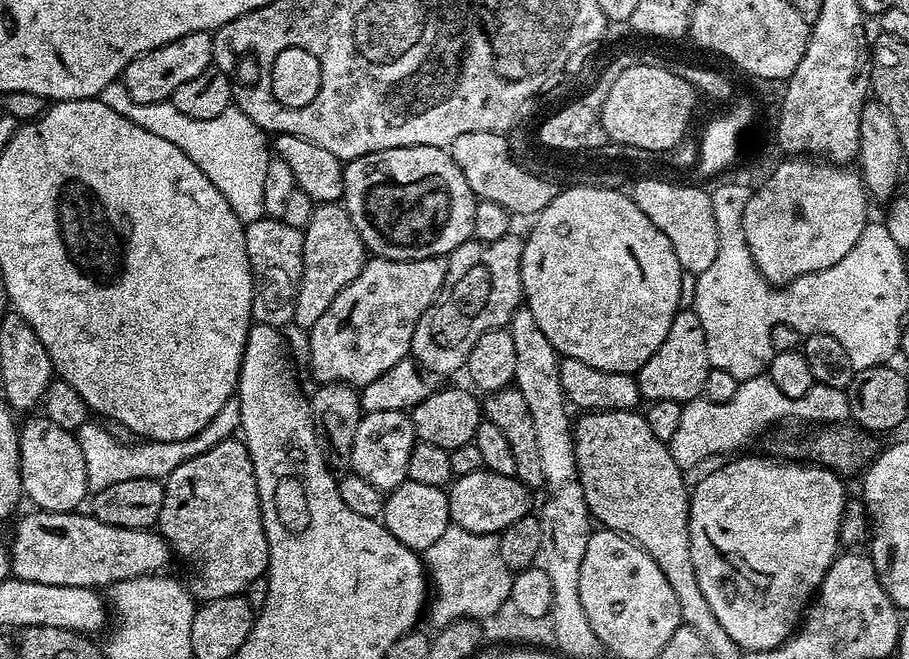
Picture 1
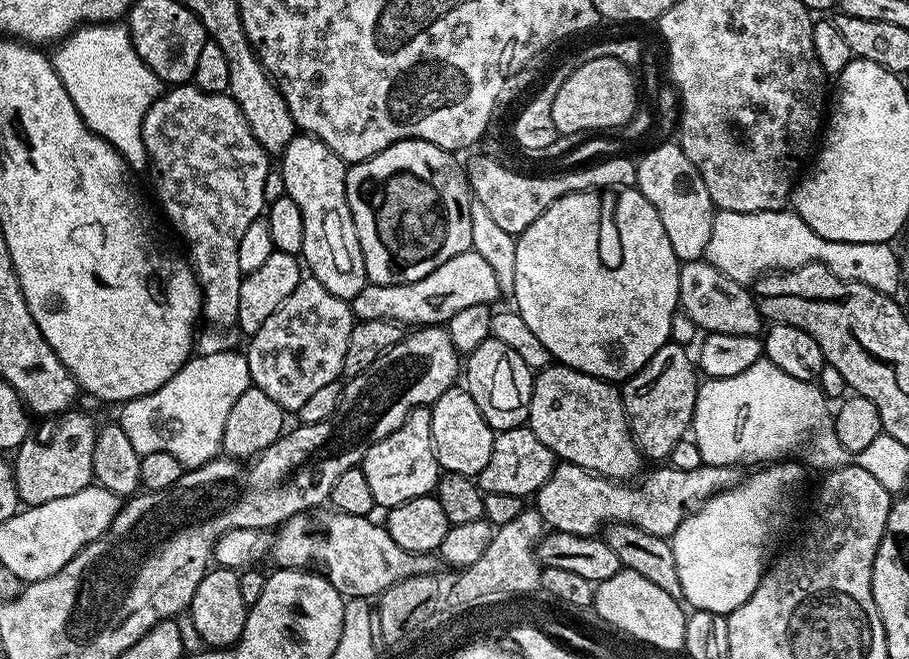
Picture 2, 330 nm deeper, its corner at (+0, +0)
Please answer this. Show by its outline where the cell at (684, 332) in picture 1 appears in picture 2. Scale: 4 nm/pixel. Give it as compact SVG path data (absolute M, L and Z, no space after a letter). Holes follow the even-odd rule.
M669 342L656 351L642 370L623 381L624 415L628 417L628 429L636 439L641 457L656 460L652 462L667 461L670 450L689 435L696 409L696 376L698 368L693 357L692 360L688 357L682 345Z

